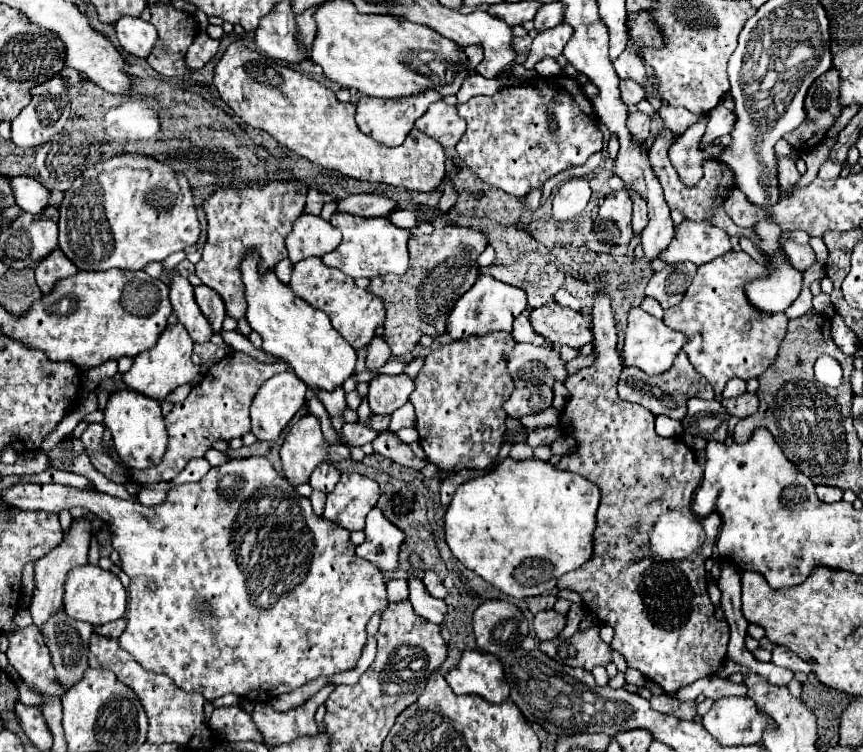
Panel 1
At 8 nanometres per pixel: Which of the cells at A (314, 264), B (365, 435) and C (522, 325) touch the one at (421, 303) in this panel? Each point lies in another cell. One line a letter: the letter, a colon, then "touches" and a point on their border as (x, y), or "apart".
A: touches (381, 300)
B: apart
C: apart

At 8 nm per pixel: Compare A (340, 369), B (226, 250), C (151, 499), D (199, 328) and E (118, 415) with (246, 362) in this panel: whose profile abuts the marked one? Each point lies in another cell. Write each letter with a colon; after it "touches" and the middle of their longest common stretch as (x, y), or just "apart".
A: touches (286, 363)
B: apart
C: touches (157, 482)
D: apart
E: touches (163, 453)

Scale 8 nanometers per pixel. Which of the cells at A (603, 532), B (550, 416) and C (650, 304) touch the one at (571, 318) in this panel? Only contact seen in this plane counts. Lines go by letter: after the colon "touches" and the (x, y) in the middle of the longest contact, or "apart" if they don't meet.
A: touches (592, 338)
B: apart
C: apart

